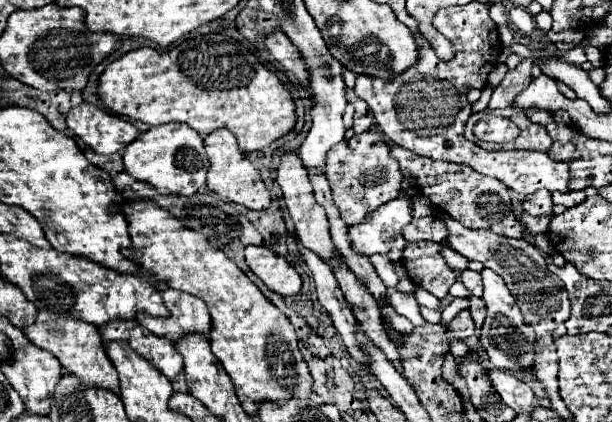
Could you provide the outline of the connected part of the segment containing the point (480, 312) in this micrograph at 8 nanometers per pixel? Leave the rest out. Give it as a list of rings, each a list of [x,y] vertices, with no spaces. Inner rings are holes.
[[[468,296],[468,302],[470,302],[470,314],[472,314],[472,318],[474,318],[474,322],[476,324],[476,336],[479,338],[481,333],[480,329],[482,327],[482,322],[484,322],[484,318],[486,318],[486,306],[484,306],[484,302],[482,302],[482,298],[476,298],[476,296]]]

